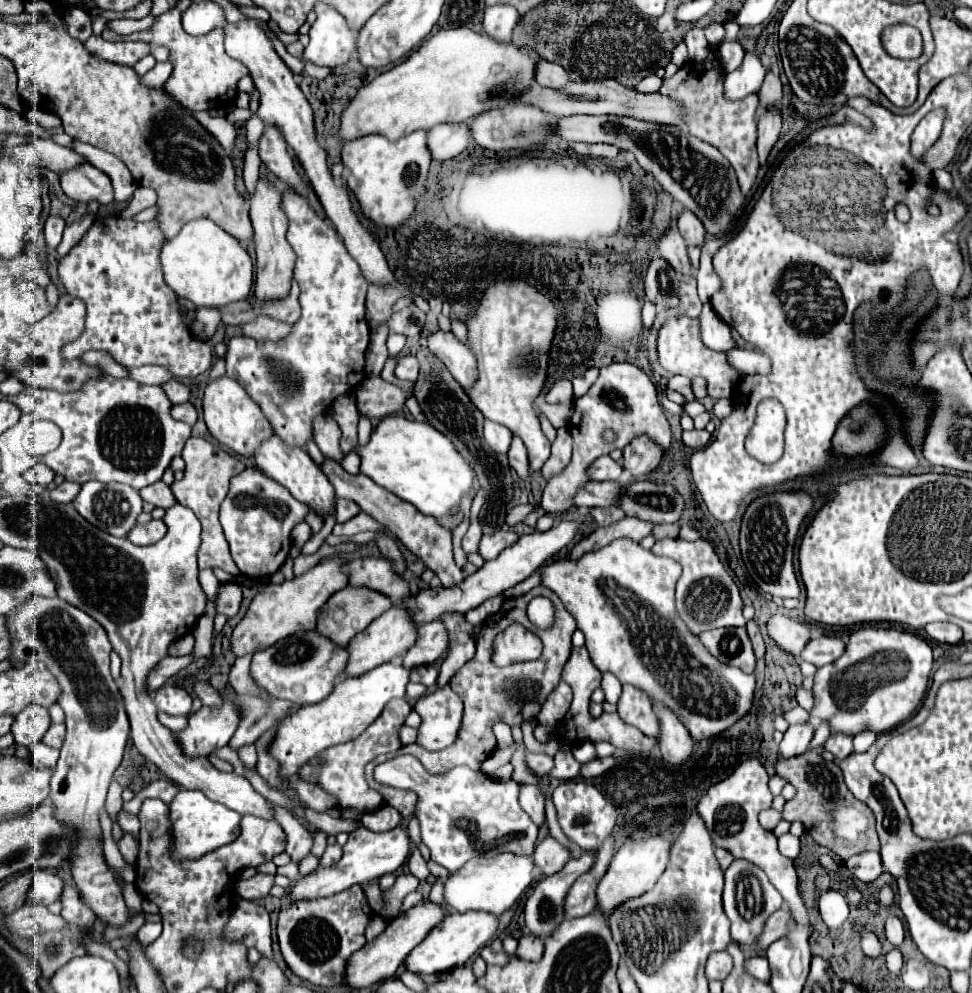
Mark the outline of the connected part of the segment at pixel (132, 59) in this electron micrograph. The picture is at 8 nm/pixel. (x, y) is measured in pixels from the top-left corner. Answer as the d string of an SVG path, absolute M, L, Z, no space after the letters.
M91 34L85 46L91 54L115 64L125 64L125 66L135 66L143 56L149 54L147 42L107 42L95 34Z

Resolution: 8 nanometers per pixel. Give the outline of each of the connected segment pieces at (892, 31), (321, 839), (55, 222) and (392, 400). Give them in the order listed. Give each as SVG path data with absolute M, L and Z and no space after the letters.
M893 26L887 28L883 32L883 44L887 46L885 50L891 56L899 56L899 58L917 58L921 54L921 48L905 48L905 46L917 46L917 44L901 44L901 26Z
M311 830L311 840L313 840L313 848L311 848L311 854L321 858L325 848L327 848L327 834L323 834L321 830Z
M49 216L47 222L45 222L45 244L47 248L55 250L61 242L61 236L63 236L63 228L65 228L65 220L63 218L57 218L57 216Z
M367 376L357 392L357 408L369 418L383 418L403 408L407 392L399 386L385 382L381 376Z

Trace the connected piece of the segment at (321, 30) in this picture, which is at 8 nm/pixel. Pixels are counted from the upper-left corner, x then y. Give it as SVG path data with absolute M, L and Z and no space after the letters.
M315 4L315 14L317 20L309 30L311 40L303 58L329 68L345 64L355 54L355 36L359 36L359 30L353 30L329 4Z

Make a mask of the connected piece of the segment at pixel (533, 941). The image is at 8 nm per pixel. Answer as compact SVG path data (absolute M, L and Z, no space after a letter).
M527 934L519 940L519 948L517 948L517 956L527 960L527 962L535 962L535 960L541 960L543 958L543 940L533 936L533 934Z

